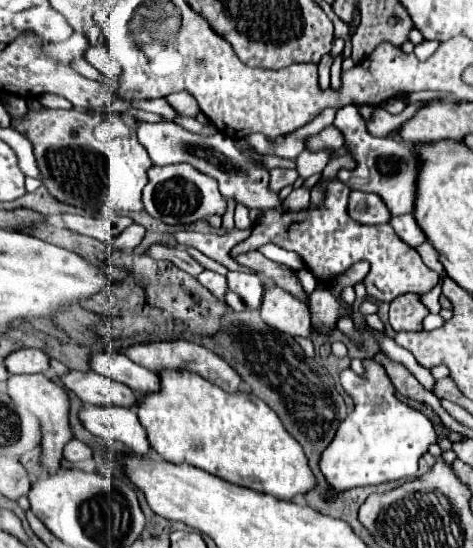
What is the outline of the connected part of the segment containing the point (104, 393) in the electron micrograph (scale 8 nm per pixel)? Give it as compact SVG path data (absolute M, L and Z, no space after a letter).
M68 371L60 377L64 387L72 391L82 403L90 405L136 405L134 391L114 379L102 377L94 371Z

